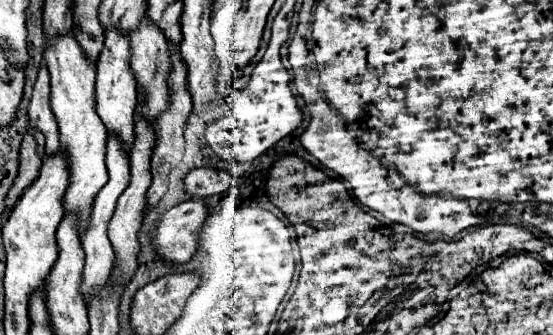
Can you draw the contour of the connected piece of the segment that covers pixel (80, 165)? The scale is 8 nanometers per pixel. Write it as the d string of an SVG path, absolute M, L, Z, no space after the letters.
M73 32L57 34L47 38L45 54L43 54L49 74L51 74L51 108L55 112L61 146L69 152L69 192L65 192L65 208L81 208L81 224L85 224L85 216L89 216L89 204L93 196L107 182L105 168L105 136L107 128L95 112L95 80L97 80L97 64L87 58L81 44L77 42Z

